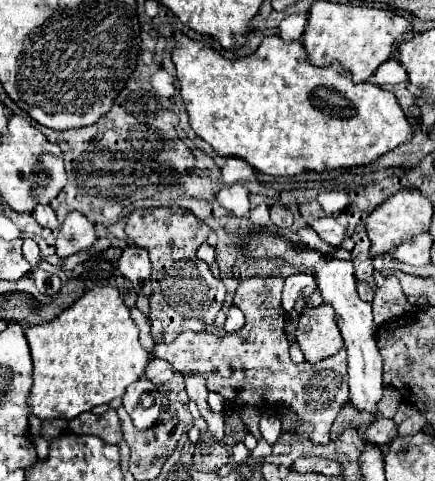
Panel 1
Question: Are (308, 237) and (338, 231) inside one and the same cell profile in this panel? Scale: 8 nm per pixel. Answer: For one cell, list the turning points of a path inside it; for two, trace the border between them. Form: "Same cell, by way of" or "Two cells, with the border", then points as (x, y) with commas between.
Two cells, with the border (311, 226), (311, 228), (318, 234), (318, 237), (320, 237), (321, 241), (324, 241), (324, 243), (328, 244), (329, 246), (337, 248)

